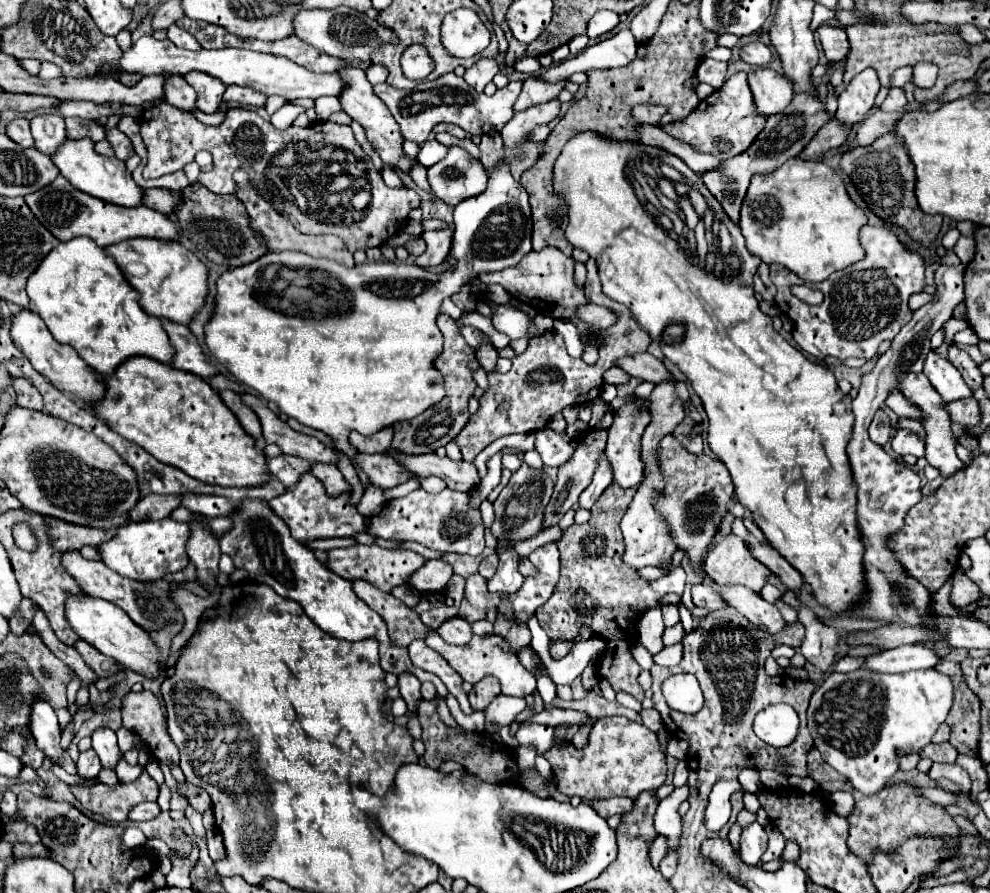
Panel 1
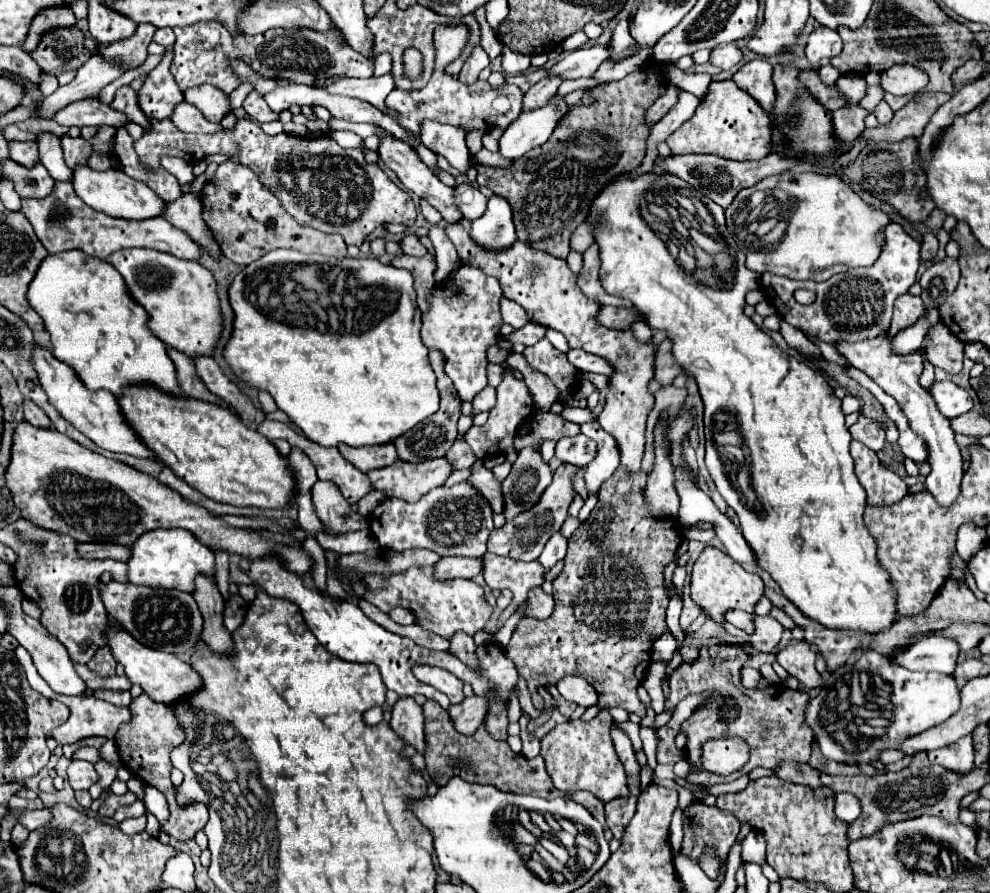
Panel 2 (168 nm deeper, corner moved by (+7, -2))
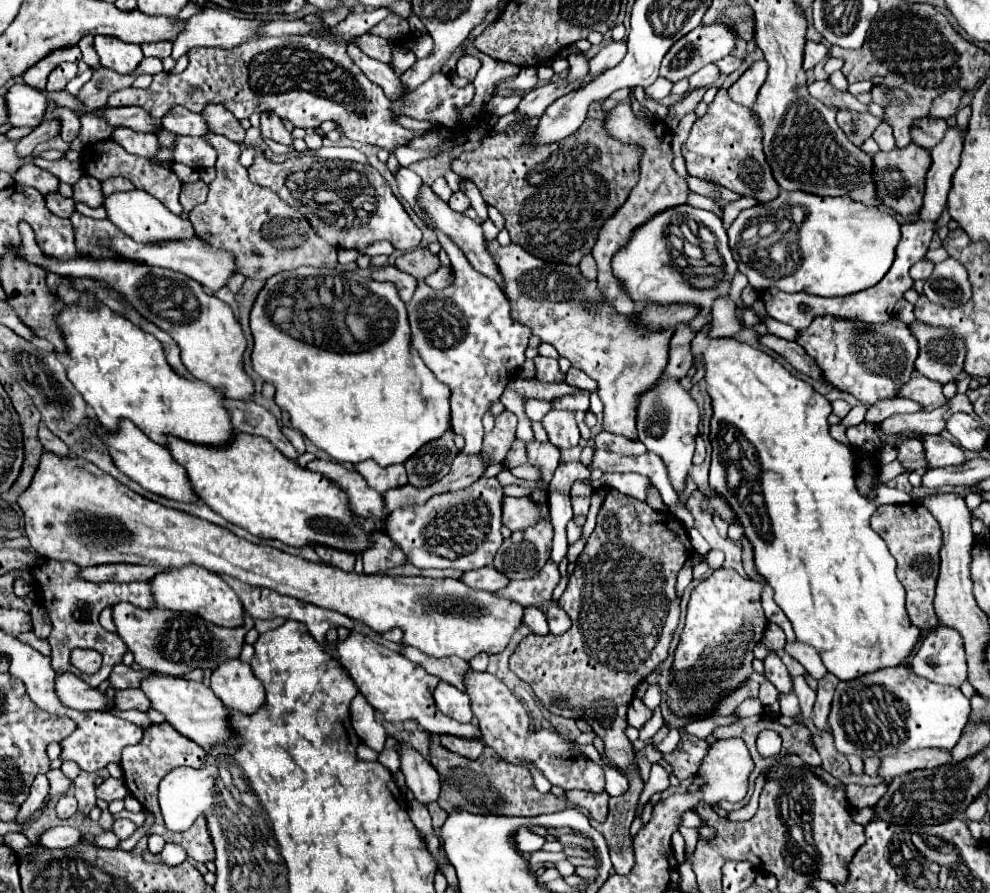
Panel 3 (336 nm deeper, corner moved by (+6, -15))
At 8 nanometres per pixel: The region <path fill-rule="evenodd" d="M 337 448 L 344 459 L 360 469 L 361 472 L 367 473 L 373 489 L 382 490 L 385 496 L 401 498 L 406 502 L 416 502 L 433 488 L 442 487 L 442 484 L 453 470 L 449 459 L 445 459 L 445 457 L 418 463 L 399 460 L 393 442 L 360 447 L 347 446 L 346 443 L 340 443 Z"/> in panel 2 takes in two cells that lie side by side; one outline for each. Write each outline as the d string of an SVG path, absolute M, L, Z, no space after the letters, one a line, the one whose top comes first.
M393 442L360 447L347 446L346 443L340 443L337 448L344 459L363 473L394 465L394 462L399 459Z
M445 457L418 463L405 462L398 459L397 462L394 462L394 465L368 471L367 476L370 479L372 488L379 491L382 490L385 496L401 498L406 502L416 502L433 488L442 487L452 470L449 459L445 459Z

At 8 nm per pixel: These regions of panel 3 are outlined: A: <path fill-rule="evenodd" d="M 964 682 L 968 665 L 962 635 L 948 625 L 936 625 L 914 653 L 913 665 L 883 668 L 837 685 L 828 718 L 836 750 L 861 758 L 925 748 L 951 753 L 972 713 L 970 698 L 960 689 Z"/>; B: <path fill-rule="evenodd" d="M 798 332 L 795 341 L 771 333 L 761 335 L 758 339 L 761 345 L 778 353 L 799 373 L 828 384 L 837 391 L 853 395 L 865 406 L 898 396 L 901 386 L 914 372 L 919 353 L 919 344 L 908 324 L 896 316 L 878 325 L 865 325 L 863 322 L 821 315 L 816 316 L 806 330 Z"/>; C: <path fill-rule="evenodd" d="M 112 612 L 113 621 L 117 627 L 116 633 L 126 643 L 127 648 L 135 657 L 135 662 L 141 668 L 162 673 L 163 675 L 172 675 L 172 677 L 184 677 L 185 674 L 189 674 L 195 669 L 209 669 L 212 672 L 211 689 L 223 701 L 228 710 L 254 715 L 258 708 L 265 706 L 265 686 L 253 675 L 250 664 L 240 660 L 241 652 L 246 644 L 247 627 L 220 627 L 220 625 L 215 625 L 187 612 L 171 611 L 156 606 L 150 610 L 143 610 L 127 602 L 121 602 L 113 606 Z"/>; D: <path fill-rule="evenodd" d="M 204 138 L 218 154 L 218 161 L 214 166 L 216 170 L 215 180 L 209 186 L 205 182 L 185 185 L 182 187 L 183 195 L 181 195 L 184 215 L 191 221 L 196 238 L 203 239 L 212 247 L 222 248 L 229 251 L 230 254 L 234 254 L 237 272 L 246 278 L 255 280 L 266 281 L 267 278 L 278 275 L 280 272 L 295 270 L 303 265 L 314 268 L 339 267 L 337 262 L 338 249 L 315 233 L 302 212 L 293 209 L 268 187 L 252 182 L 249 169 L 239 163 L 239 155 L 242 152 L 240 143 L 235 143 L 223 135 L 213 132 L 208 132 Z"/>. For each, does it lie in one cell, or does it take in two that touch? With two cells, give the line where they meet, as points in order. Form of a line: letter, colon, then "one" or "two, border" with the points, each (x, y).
A: two, border (913, 665), (912, 669), (920, 676), (933, 682), (959, 687)
B: two, border (794, 342), (818, 366), (826, 383)
C: two, border (239, 659), (225, 659), (212, 672)
D: two, border (208, 186), (205, 199), (197, 204), (186, 216)

